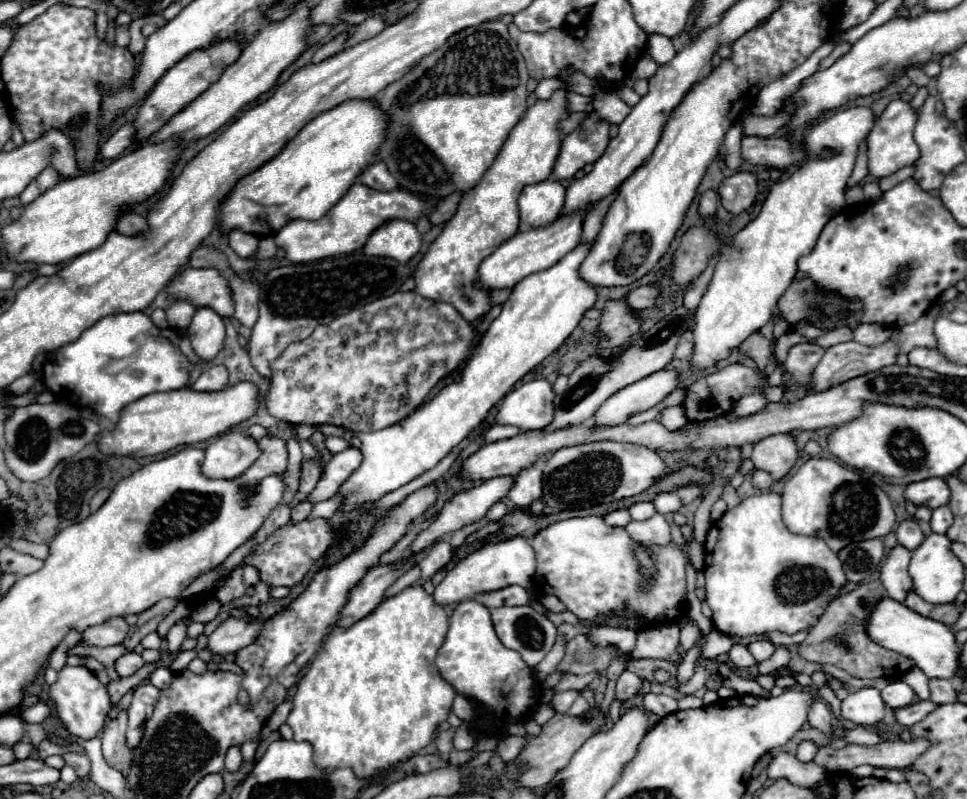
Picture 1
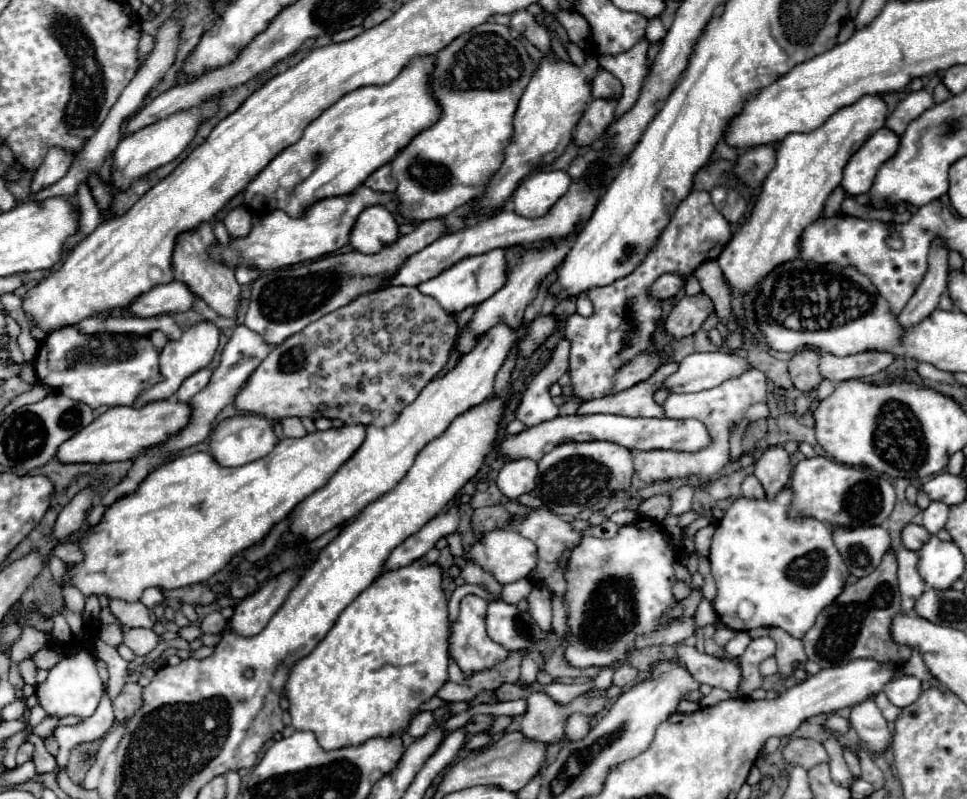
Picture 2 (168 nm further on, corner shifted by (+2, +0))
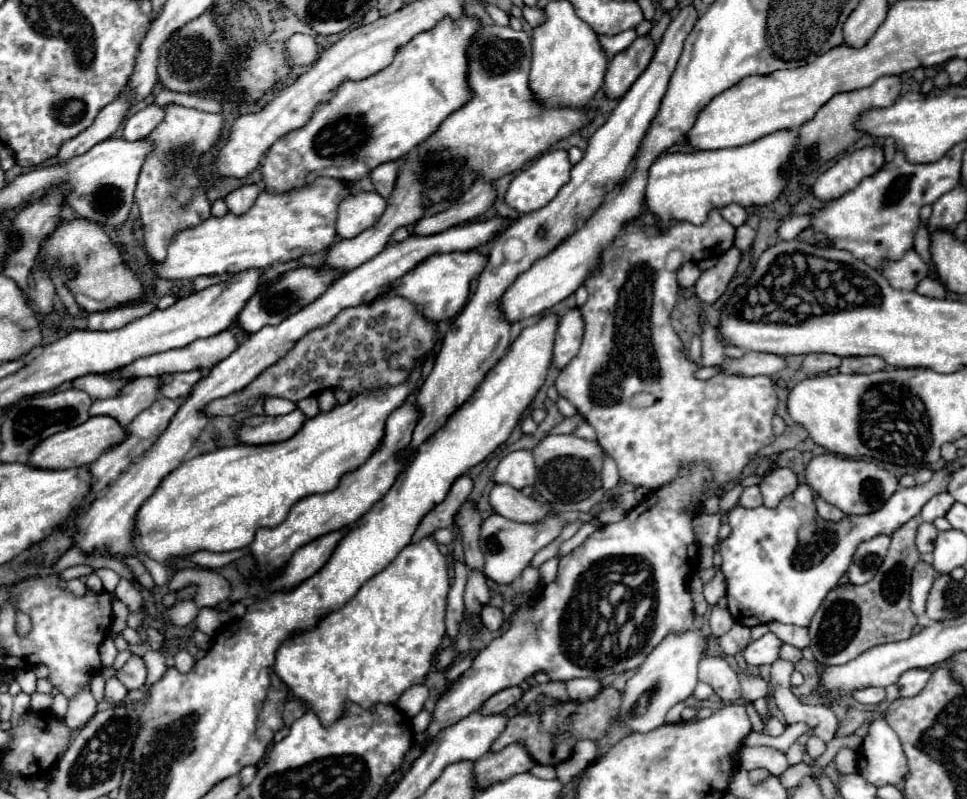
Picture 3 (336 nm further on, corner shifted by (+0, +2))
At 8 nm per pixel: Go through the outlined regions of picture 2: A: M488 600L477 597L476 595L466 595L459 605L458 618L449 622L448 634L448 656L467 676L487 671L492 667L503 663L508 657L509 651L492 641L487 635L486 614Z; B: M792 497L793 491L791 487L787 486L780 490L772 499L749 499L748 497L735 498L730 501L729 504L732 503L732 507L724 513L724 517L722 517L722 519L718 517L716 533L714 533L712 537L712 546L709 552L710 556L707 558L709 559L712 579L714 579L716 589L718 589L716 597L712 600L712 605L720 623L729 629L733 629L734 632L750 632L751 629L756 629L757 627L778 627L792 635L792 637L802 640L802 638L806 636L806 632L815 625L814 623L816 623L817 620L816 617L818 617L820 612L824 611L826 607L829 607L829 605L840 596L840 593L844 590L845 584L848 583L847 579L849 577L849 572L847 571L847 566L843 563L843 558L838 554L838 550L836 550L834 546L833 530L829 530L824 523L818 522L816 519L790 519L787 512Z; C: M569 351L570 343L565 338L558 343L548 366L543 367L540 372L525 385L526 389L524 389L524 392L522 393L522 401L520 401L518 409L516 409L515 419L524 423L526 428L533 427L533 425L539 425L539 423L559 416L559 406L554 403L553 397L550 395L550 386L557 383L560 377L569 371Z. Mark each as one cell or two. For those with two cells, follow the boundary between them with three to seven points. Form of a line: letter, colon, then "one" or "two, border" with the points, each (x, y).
A: one
B: one
C: one

